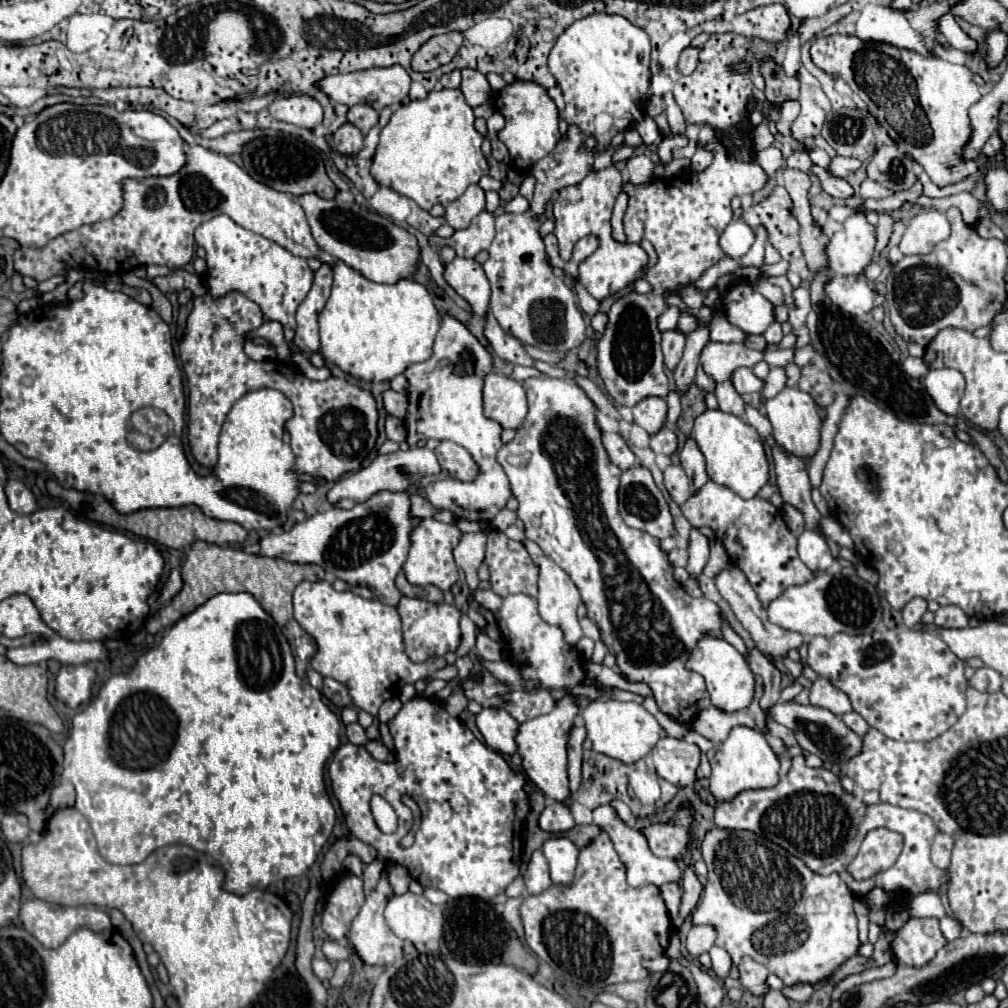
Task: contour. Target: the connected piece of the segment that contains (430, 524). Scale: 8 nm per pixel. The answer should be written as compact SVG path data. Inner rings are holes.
M410 495L410 517L418 517L420 523L410 533L410 551L402 571L412 585L436 585L440 591L448 591L458 581L458 567L454 563L454 547L460 543L462 531L454 523L442 523L434 519L436 507L422 495Z

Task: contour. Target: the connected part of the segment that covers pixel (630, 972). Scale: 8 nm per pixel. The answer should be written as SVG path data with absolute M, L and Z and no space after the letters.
M600 833L588 847L580 849L574 883L562 887L552 885L540 895L526 897L520 907L520 913L522 913L528 947L542 961L546 961L556 971L556 975L560 975L566 981L574 981L576 985L586 989L588 987L602 989L612 983L646 979L650 973L648 969L642 967L642 959L654 959L664 955L672 929L658 887L648 885L648 887L632 889L630 885L626 885L624 865L606 833Z

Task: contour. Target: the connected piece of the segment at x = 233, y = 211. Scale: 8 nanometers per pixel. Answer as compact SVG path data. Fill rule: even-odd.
M196 145L186 149L186 157L186 167L170 177L124 179L124 205L112 219L82 225L58 235L42 249L16 249L12 289L18 291L18 279L24 275L36 281L46 281L54 275L66 275L68 269L84 269L104 275L122 275L138 265L166 265L168 269L180 269L194 259L194 229L220 213L228 215L244 229L282 245L292 255L304 259L314 257L334 267L336 259L316 245L306 215L292 195L254 181L242 167L222 153L212 153Z

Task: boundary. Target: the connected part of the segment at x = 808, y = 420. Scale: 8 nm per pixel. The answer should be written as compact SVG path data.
M786 387L774 399L768 399L764 405L772 423L772 437L778 443L778 447L794 457L800 457L806 465L810 465L812 457L820 447L820 415L816 411L814 399L796 387Z

